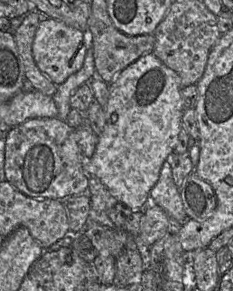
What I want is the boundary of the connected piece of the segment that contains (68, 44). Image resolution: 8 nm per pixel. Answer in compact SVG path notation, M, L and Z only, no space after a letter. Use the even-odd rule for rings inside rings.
M52 18L39 22L32 54L39 70L54 84L62 84L79 71L84 64L86 52L81 30Z

